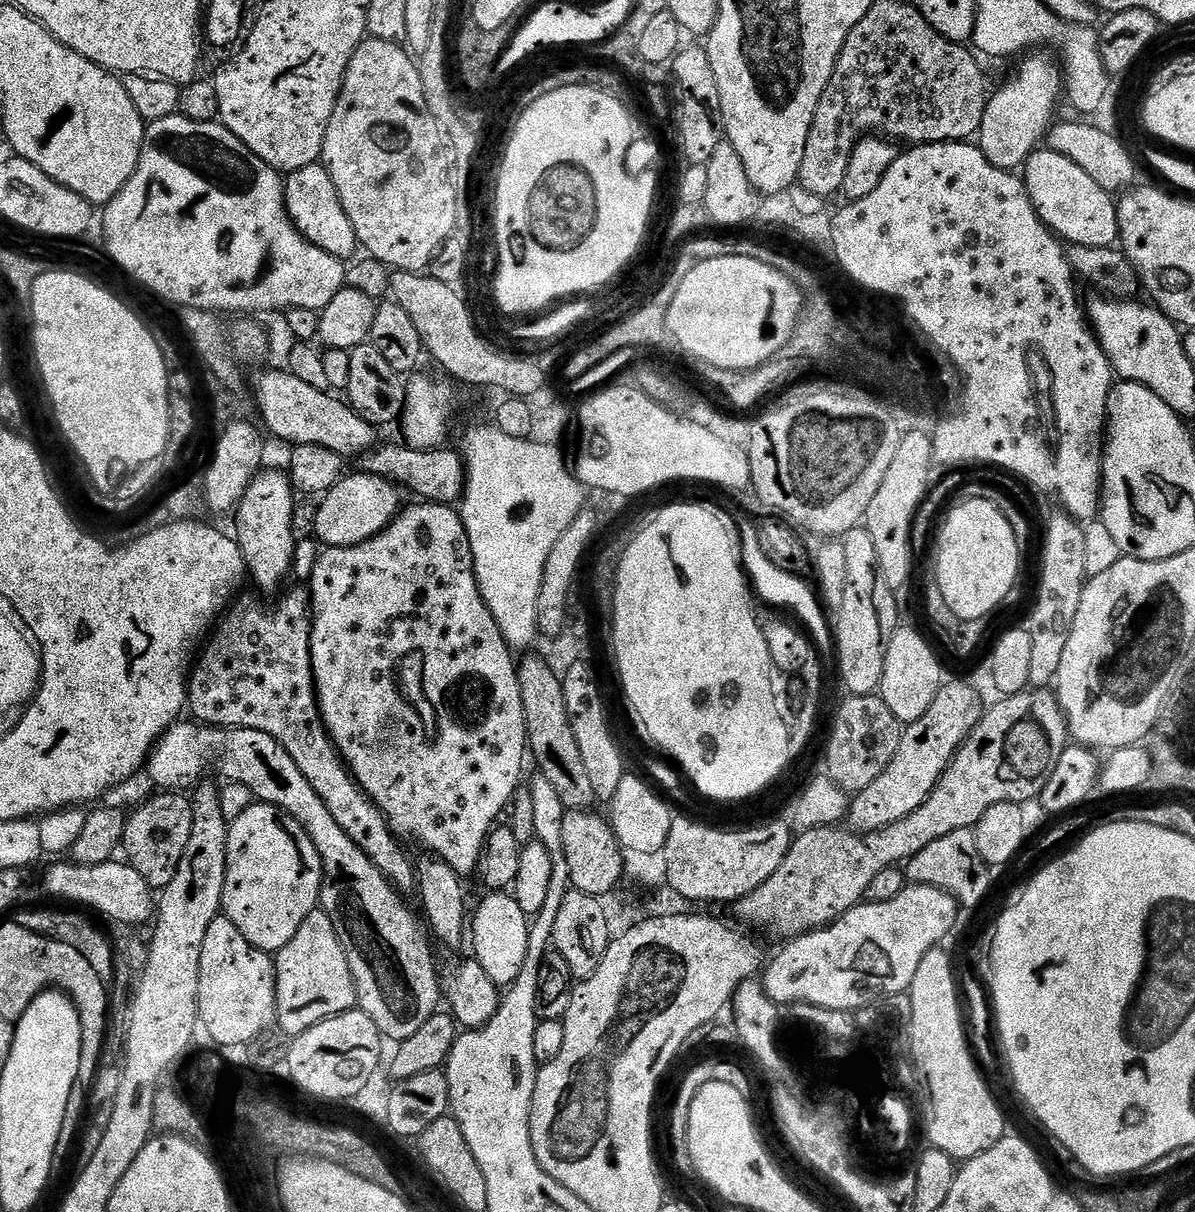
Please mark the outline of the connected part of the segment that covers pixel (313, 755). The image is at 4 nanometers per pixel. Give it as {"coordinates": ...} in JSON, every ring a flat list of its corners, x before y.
{"coordinates":[[307,587,290,588,279,597,281,600,273,608,252,596,241,595,227,609,209,639,210,644,205,645,204,654,202,652,199,655,189,675,188,710,191,710,191,717,197,723,207,724,208,727,229,730,249,728,262,730,262,734,270,734,270,738,274,738,274,742,281,744,286,754,294,758,294,766,302,770,302,778,306,778,306,782,314,786,314,794,322,798,326,810,330,810,334,822,338,822,338,826,346,830,354,846,358,846,358,850,362,850,362,854,366,854,366,858,370,858,370,862,374,862,374,866,378,866,380,873,396,885,397,889,413,887,416,884,413,857,406,856,400,849,401,841,390,830,388,819,356,785,324,728,324,721,320,718,320,706,316,702,316,683,312,677,312,594]]}

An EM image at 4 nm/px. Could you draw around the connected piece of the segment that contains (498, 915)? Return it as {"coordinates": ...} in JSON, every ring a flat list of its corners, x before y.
{"coordinates":[[488,892,485,900,475,906,470,916,470,944,474,958,490,974,497,986,510,986,518,978,522,970,522,962,526,962,526,942,528,941,528,925,530,918,518,906,515,895,503,892]]}

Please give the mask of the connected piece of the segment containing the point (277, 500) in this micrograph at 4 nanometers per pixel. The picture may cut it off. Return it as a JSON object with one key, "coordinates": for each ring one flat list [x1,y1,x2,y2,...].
{"coordinates":[[261,470,234,509,234,539,242,552,247,579,252,579,264,592,279,593,285,587,284,579,292,568,292,555,296,552,296,536,292,533,292,515,296,512,296,504,292,496,292,481,283,471]]}

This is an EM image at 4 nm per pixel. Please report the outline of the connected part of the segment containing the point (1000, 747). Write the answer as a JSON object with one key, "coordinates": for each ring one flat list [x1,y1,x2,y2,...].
{"coordinates":[[1025,690,1016,696,997,699,992,709,985,711,980,725,970,735,956,753,955,760,942,773,936,789,930,798,914,814,902,818,902,822,886,826,877,832,865,832,863,835,840,826,811,828,800,832,793,839,792,849,786,854,782,866,758,886,748,896,735,901,734,909,748,924,756,928,768,928,772,936,781,936,787,942,817,928,826,928,837,918,844,916,851,908,864,900,866,886,881,870,903,865,912,859,918,850,926,850,930,842,963,828,975,829,976,824,990,810,990,806,999,804,1027,805,1027,800,1035,801,1042,794,1046,782,1052,773,1052,765,1062,758,1070,746,1068,724,1064,720,1064,711,1056,701,1055,695,1048,690]]}

